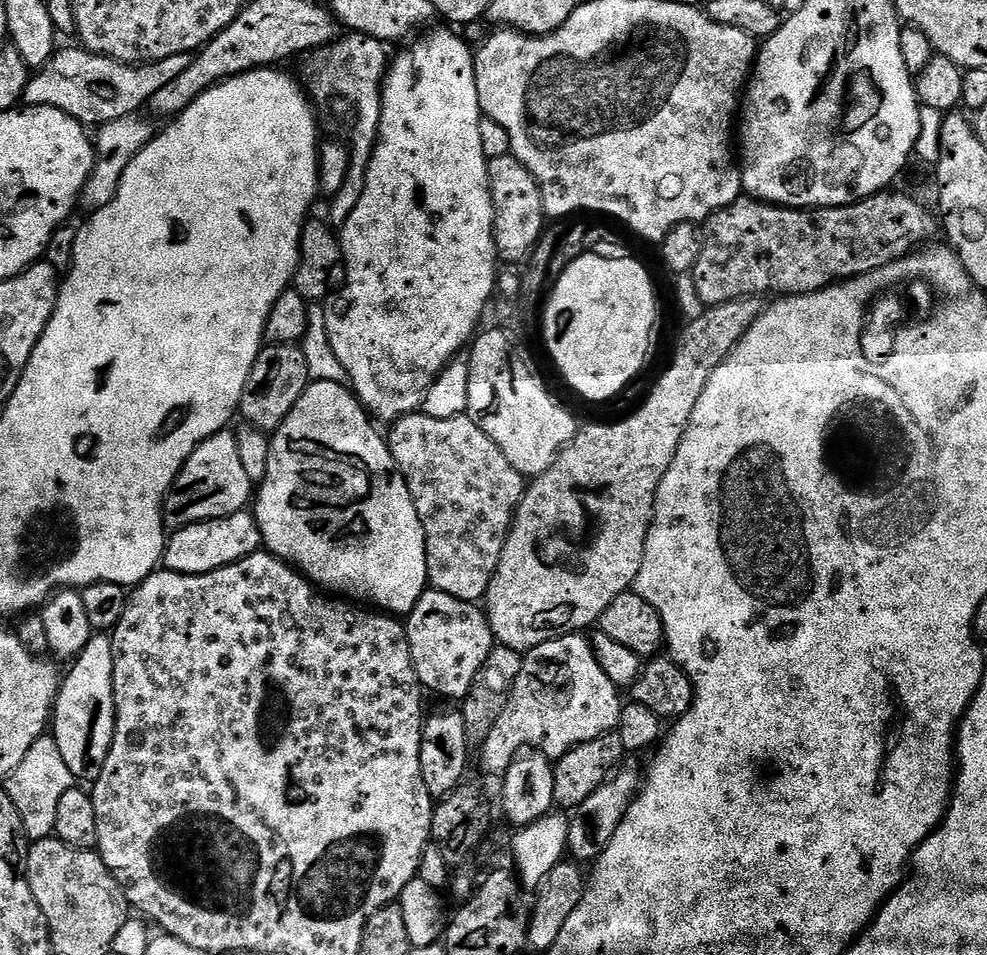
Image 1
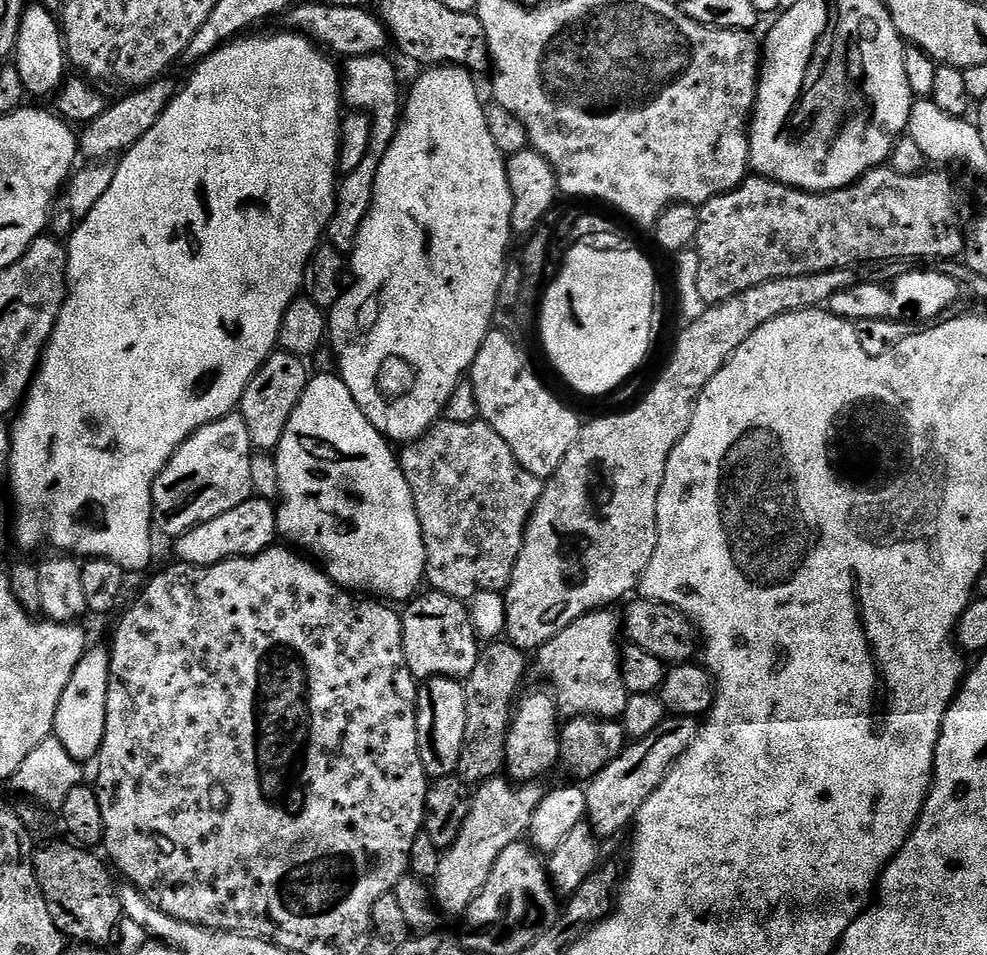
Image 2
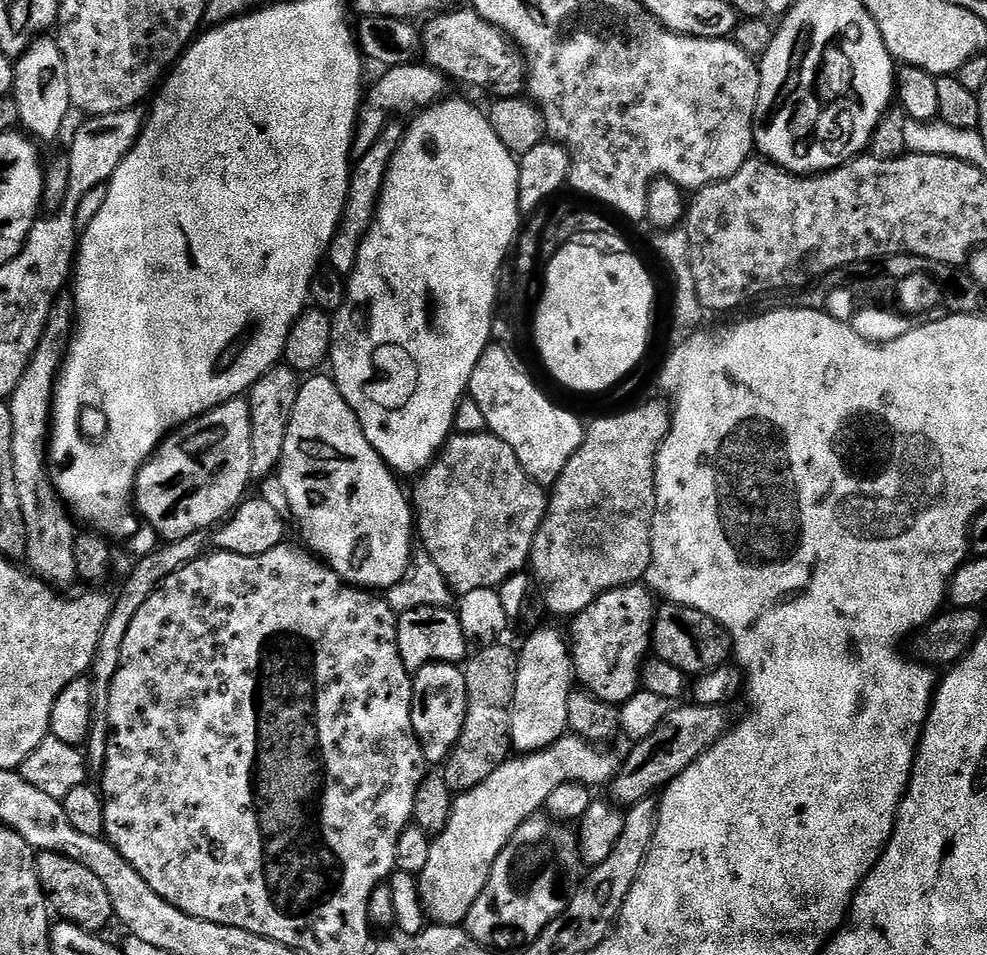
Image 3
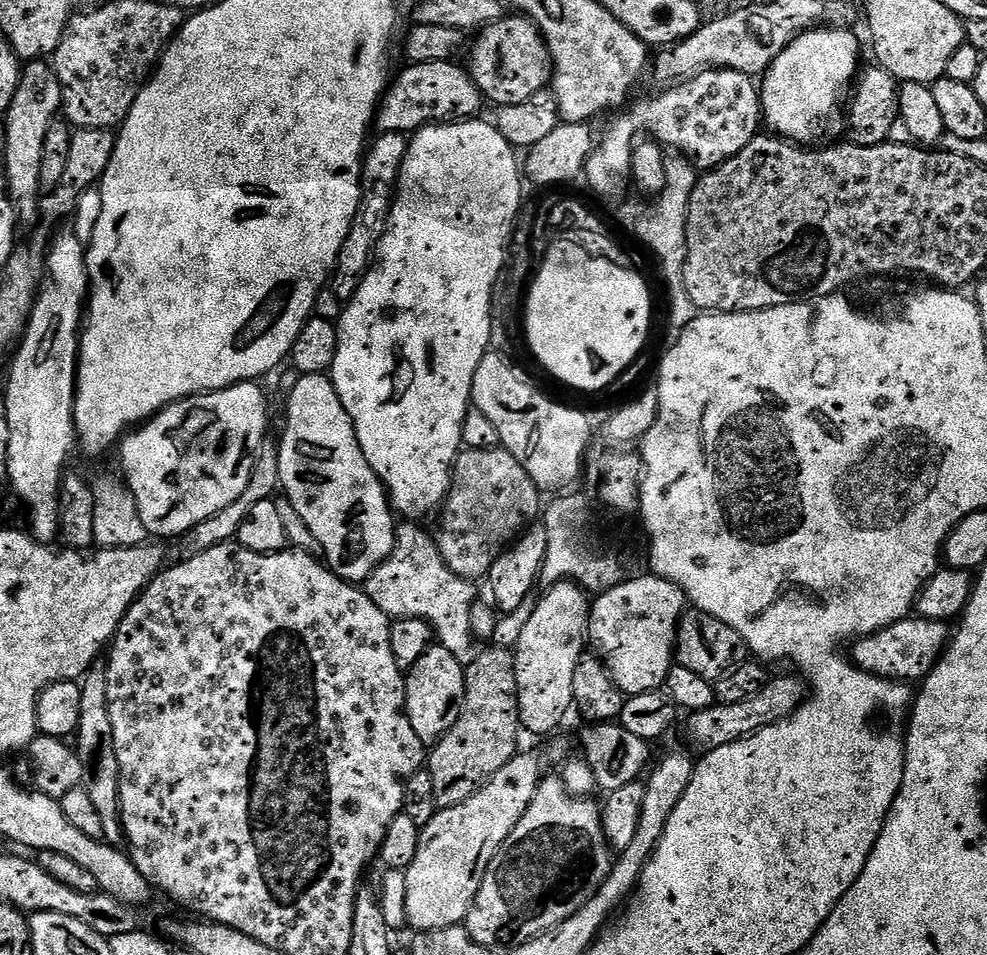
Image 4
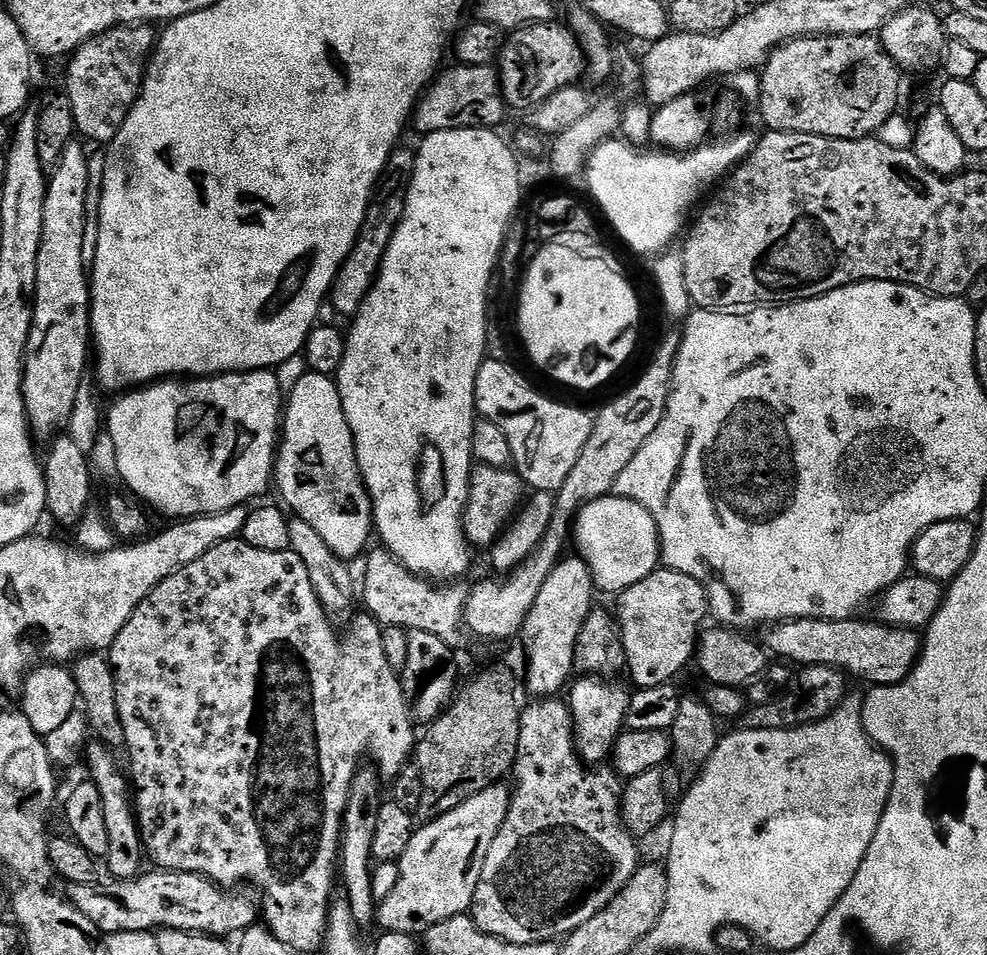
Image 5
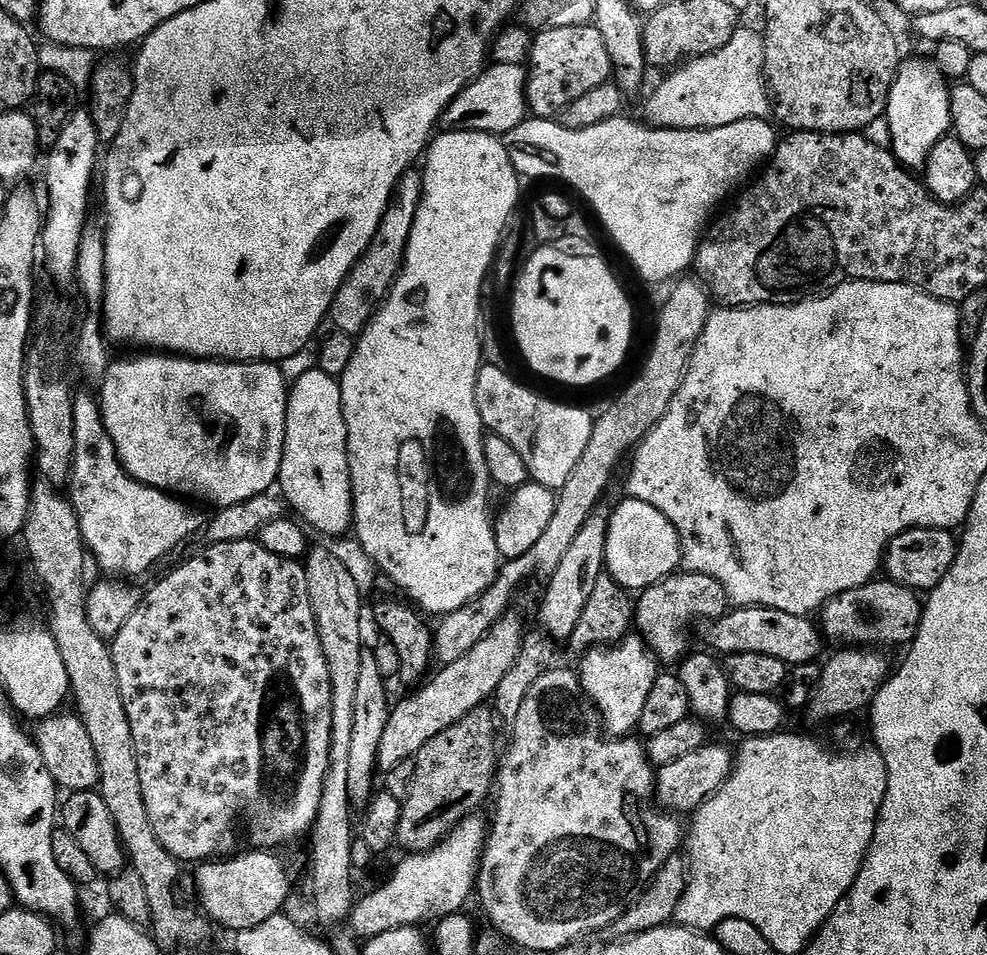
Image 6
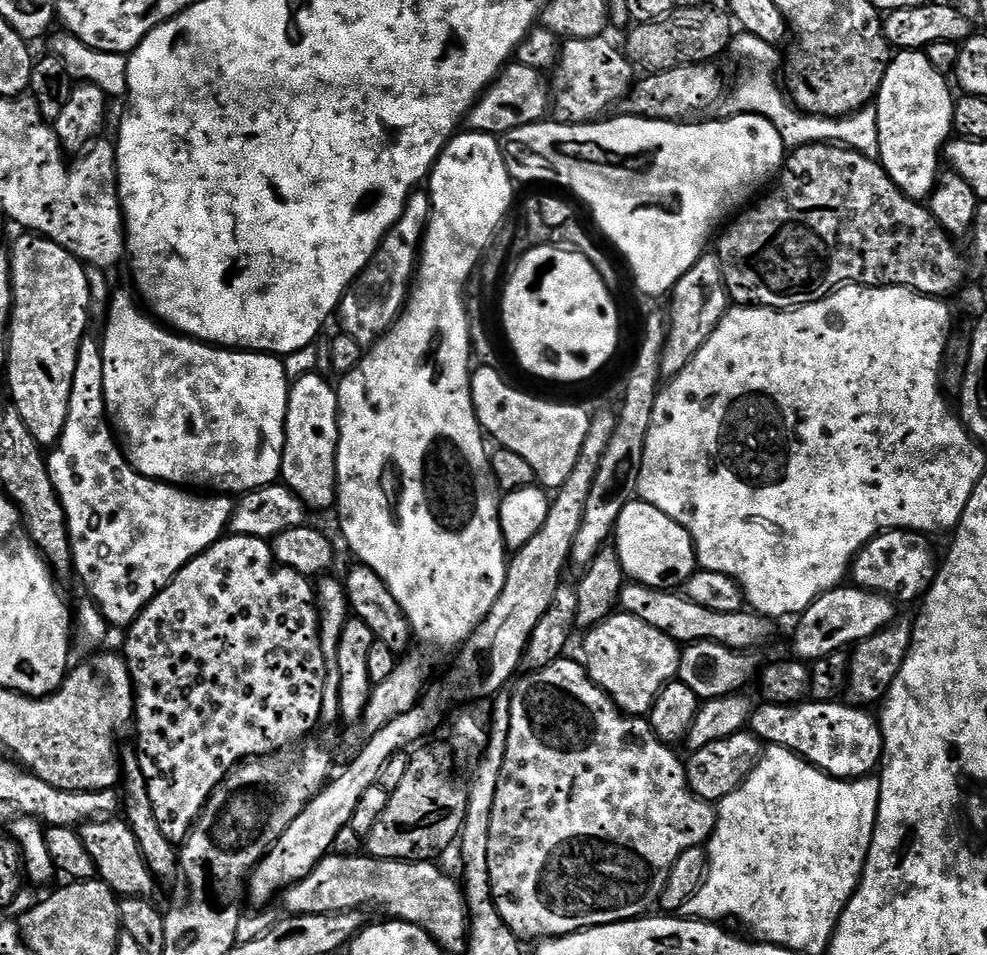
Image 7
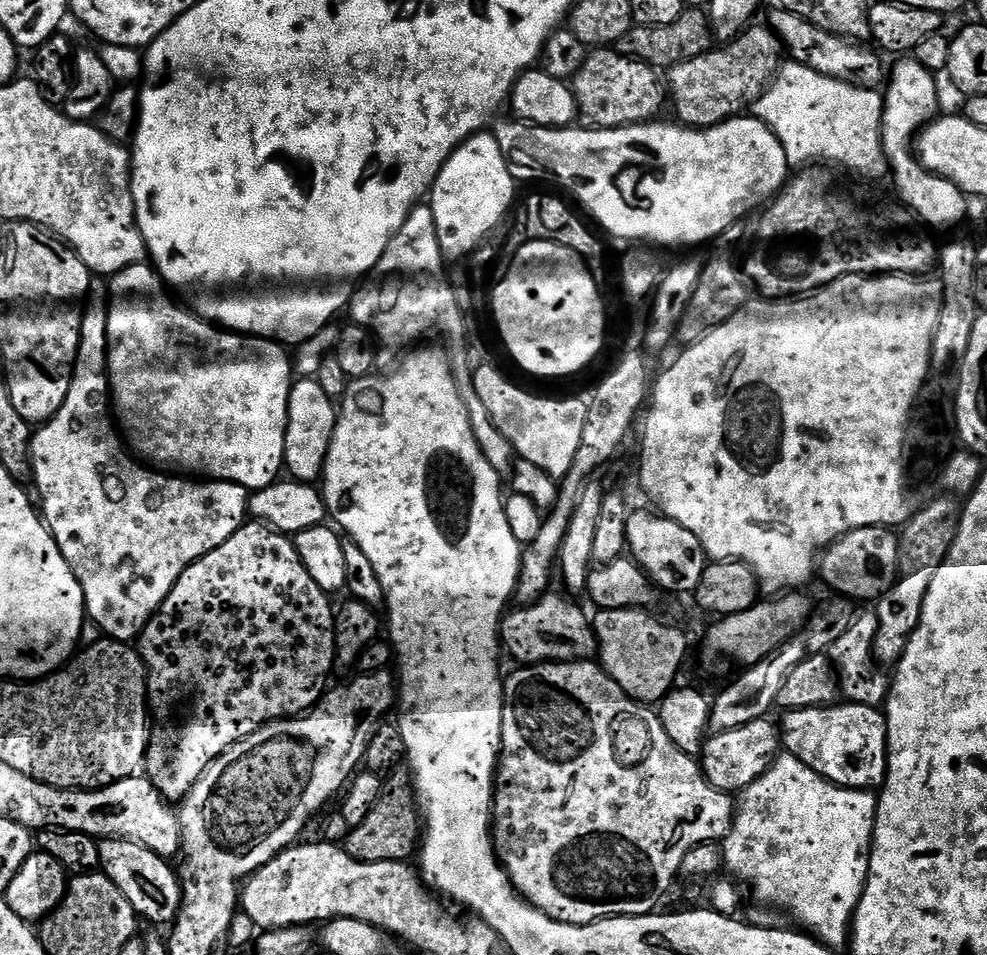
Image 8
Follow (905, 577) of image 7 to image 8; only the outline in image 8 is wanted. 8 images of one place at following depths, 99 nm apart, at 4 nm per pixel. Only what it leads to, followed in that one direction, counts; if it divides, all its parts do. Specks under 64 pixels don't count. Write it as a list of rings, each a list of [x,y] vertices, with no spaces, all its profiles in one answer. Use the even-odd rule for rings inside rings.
[[[884,526],[859,528],[848,532],[823,549],[818,560],[818,576],[824,579],[826,587],[836,591],[837,597],[847,598],[852,602],[855,600],[876,602],[895,586],[899,567],[900,549],[895,531]]]

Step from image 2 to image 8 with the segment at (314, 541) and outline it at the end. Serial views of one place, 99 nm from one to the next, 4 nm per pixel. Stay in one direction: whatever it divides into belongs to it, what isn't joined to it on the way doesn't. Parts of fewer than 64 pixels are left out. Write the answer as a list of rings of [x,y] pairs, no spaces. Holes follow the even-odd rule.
[[[300,378],[293,383],[288,399],[288,429],[284,443],[284,468],[291,479],[316,482],[323,477],[337,415],[337,405],[326,396],[316,378]]]

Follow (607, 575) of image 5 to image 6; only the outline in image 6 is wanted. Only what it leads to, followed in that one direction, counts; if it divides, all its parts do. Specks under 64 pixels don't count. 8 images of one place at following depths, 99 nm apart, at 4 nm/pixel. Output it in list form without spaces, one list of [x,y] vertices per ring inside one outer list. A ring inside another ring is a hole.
[[[625,497],[616,508],[613,507],[608,521],[607,536],[607,558],[605,567],[607,573],[615,578],[615,581],[623,588],[631,592],[641,592],[654,585],[666,577],[673,575],[683,561],[681,554],[680,538],[673,524],[660,510],[655,510],[654,506],[641,499]]]

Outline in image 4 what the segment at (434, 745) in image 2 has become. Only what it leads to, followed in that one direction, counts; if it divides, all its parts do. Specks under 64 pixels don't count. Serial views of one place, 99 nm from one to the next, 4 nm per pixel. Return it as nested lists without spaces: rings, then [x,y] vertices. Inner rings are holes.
[[[441,646],[427,648],[422,658],[418,658],[418,662],[407,669],[404,678],[404,709],[408,712],[410,726],[414,726],[414,734],[418,734],[426,746],[435,744],[448,733],[454,722],[458,722],[466,694],[464,669],[458,658]]]

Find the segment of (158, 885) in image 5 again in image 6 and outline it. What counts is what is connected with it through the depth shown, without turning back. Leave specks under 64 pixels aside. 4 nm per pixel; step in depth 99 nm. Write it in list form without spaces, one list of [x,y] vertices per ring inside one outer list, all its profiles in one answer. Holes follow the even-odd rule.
[[[272,850],[251,851],[233,860],[201,862],[194,868],[196,892],[205,914],[214,923],[229,928],[232,934],[254,930],[254,926],[262,926],[262,922],[281,915],[292,892],[292,876],[280,854]]]

